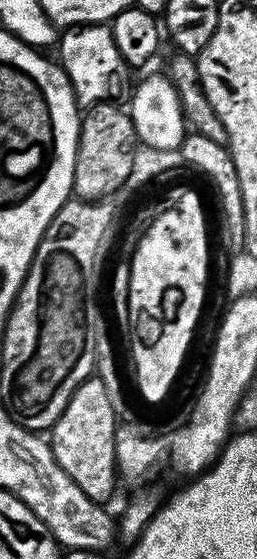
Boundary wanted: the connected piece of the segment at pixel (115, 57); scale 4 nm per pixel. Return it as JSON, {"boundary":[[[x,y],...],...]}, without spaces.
{"boundary":[[[83,23],[79,27],[64,28],[59,35],[60,47],[59,66],[69,78],[78,108],[88,109],[97,103],[120,100],[120,95],[125,90],[130,90],[131,68],[126,63],[123,53],[119,53],[119,45],[115,45],[112,26],[103,23]]]}

